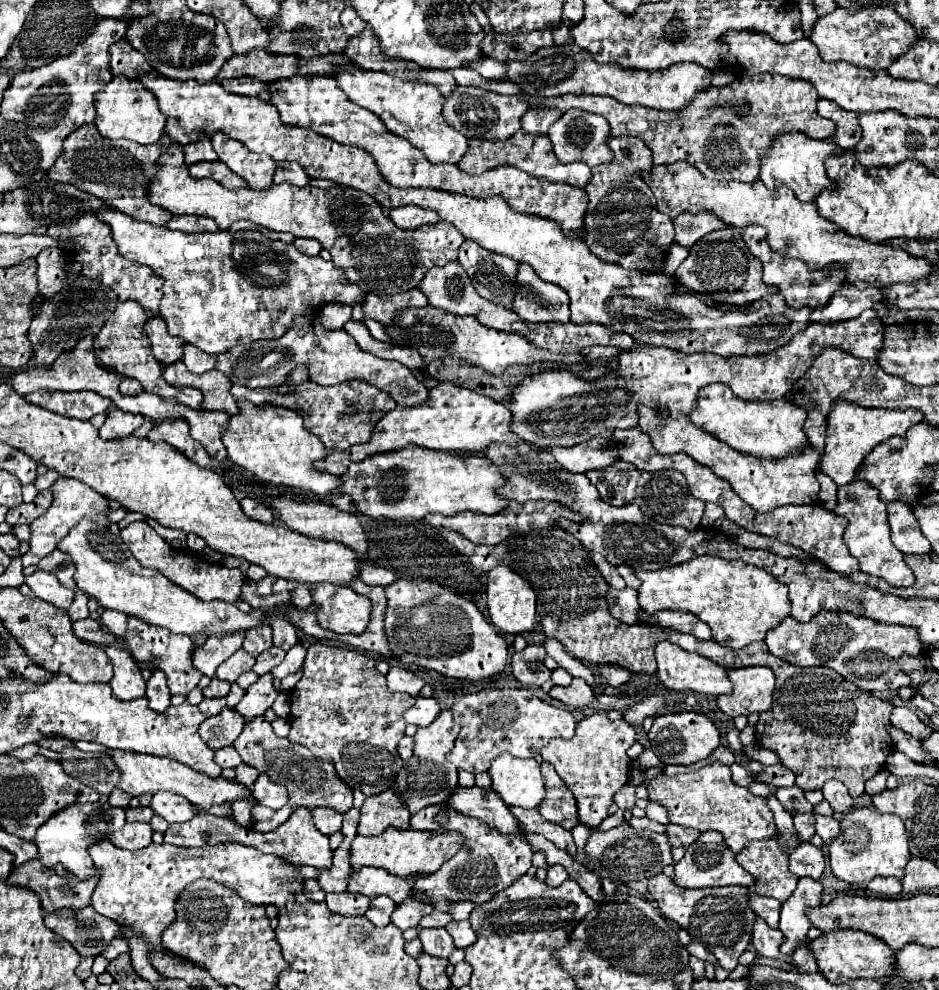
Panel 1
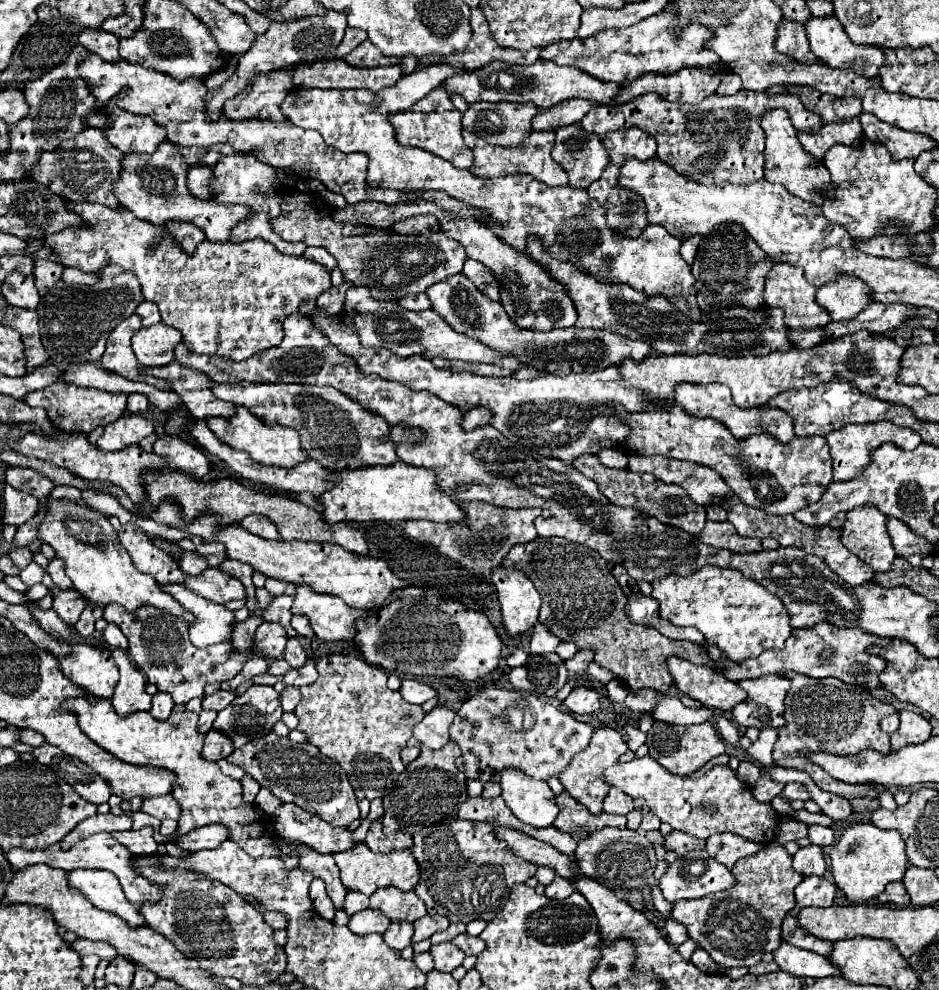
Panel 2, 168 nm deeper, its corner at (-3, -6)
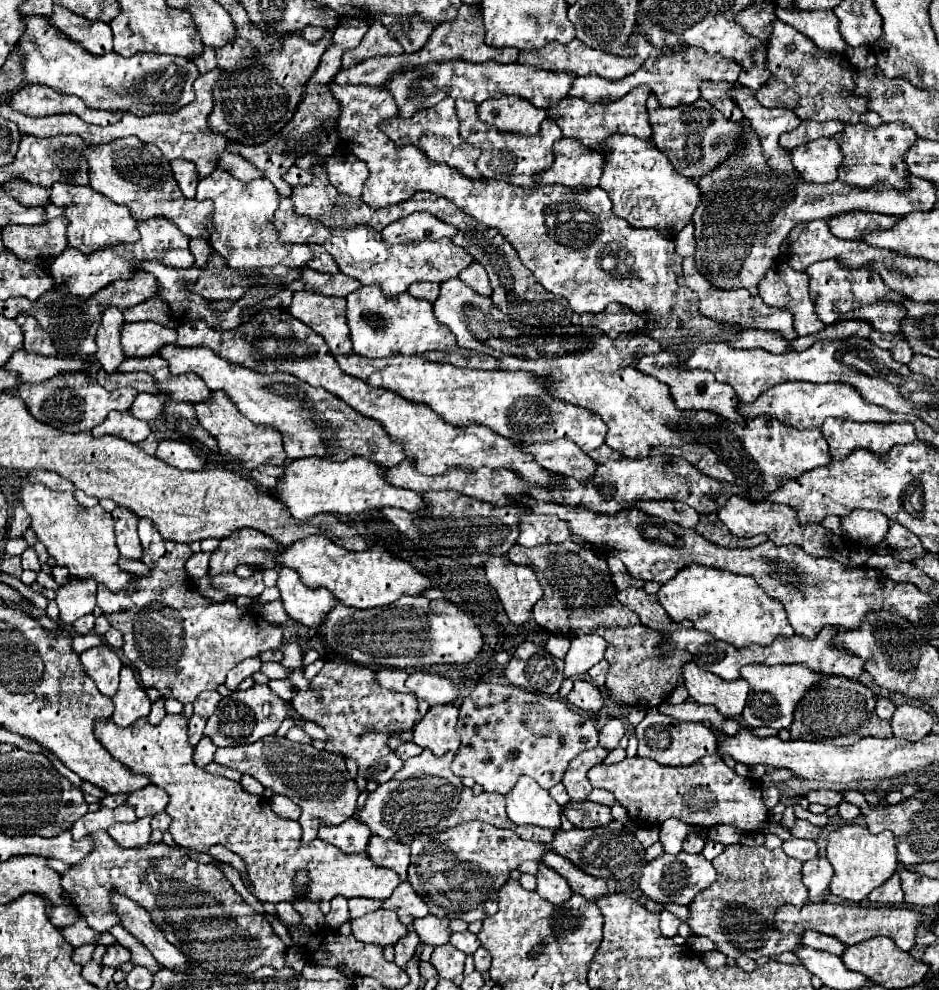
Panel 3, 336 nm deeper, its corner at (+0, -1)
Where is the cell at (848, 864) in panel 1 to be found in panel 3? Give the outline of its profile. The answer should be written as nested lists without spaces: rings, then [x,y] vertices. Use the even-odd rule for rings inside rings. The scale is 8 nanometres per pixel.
[[[845,824],[829,834],[827,860],[831,862],[835,872],[829,884],[831,894],[853,902],[865,900],[877,886],[881,886],[889,876],[893,876],[899,866],[893,834],[889,832],[871,834],[865,826],[859,824]]]

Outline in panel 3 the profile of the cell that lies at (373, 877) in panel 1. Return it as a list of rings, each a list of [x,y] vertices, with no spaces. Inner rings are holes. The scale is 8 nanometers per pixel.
[[[401,882],[393,894],[383,902],[385,910],[393,910],[399,914],[401,924],[409,926],[415,918],[427,916],[427,904],[417,896],[417,892],[409,886],[409,882]]]

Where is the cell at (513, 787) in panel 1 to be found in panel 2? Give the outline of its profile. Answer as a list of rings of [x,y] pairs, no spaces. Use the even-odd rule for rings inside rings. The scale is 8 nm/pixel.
[[[502,771],[502,797],[510,811],[532,827],[552,827],[558,805],[548,783],[538,779],[528,779],[520,771]]]

